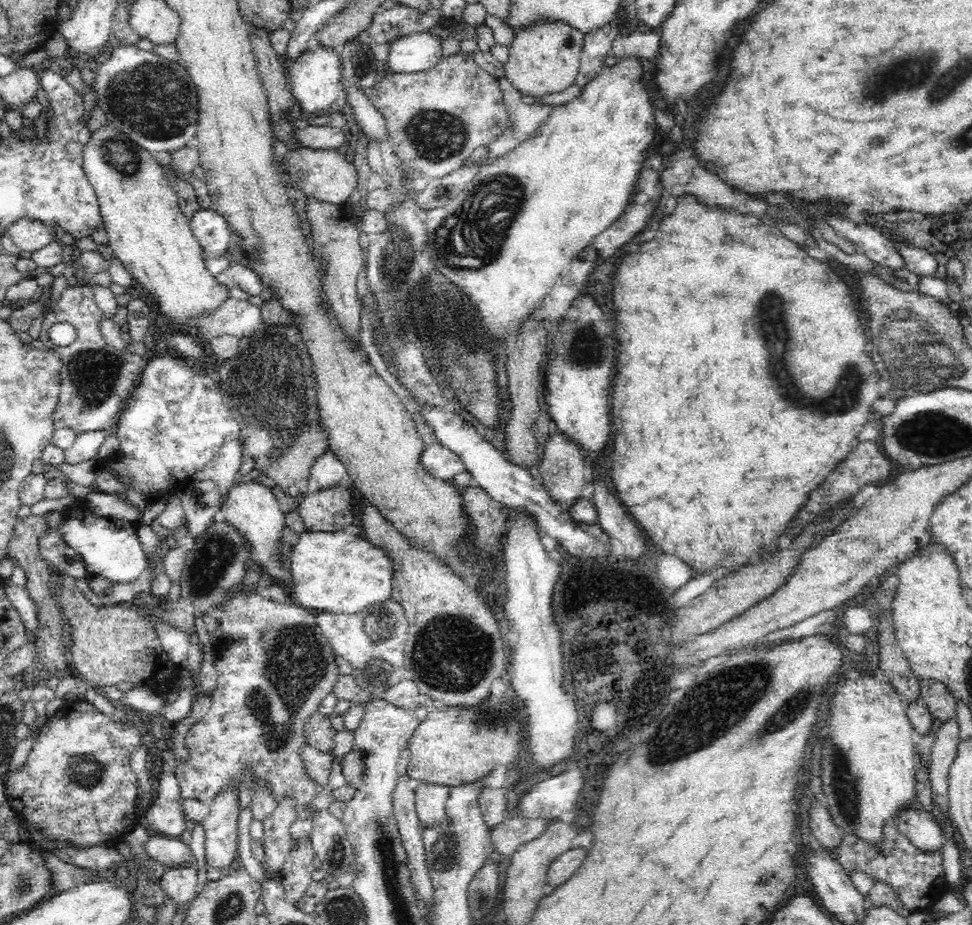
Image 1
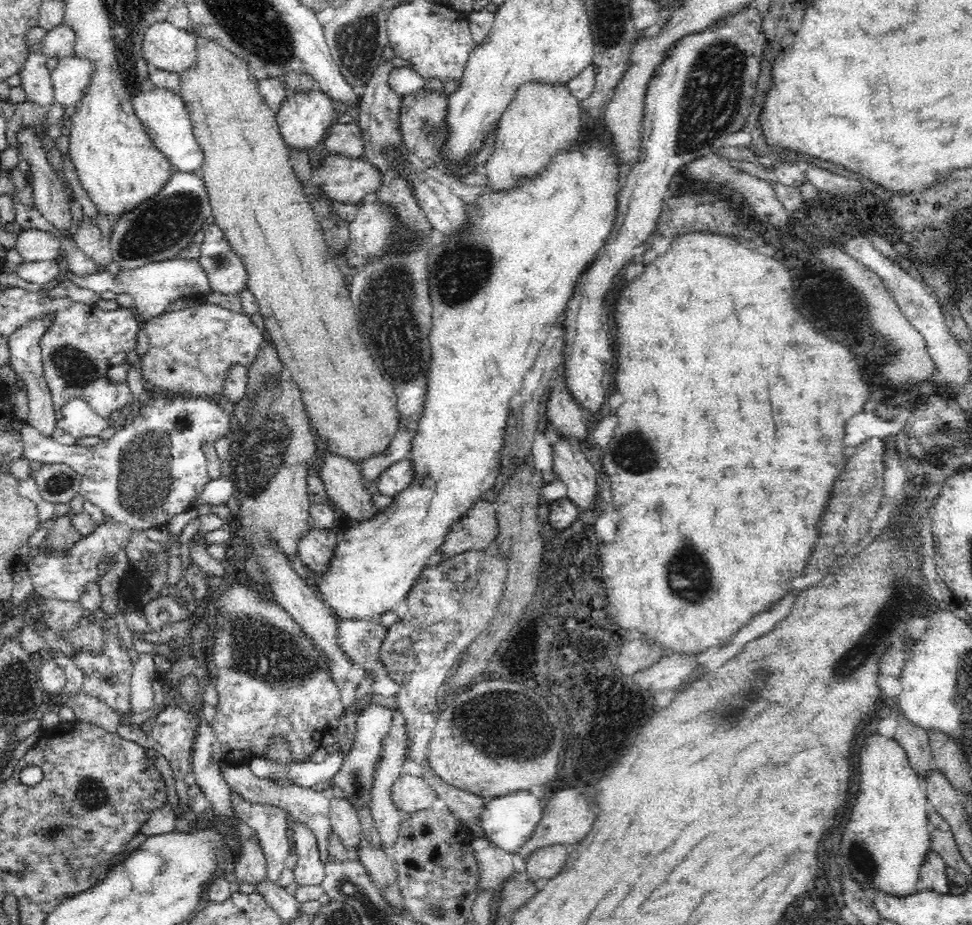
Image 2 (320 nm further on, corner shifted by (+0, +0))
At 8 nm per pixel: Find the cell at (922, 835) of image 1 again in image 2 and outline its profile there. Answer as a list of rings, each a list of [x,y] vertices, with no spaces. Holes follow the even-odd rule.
[[[931,848],[928,849],[919,870],[918,884],[920,889],[928,889],[937,892],[940,896],[949,898],[952,882],[946,874],[946,868],[948,865],[942,860],[942,856]]]

